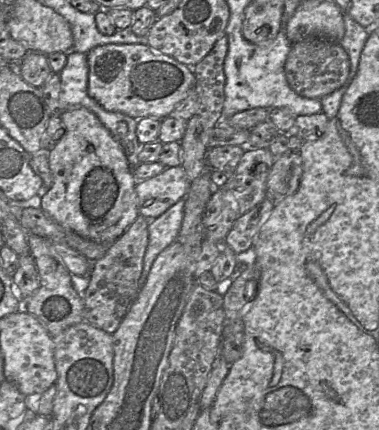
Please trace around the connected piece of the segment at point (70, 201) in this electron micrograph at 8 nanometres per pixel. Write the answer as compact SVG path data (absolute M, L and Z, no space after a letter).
M78 106L67 108L60 117L65 132L54 148L49 150L49 165L54 180L51 188L39 197L39 206L59 224L80 236L111 244L139 215L138 197L135 191L138 180L123 147L101 123L96 114L85 107Z

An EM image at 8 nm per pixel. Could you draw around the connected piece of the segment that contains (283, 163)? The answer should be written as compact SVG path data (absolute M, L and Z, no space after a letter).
M289 151L275 158L267 179L268 195L280 200L293 194L299 187L303 175L303 158L300 152Z

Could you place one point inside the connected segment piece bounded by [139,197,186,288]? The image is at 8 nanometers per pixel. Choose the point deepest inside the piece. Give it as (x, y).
(163, 230)

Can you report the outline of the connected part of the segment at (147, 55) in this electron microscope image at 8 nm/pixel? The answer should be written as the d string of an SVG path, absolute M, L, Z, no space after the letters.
M110 43L87 53L88 92L105 109L134 118L164 119L195 85L193 66L177 61L148 43Z

